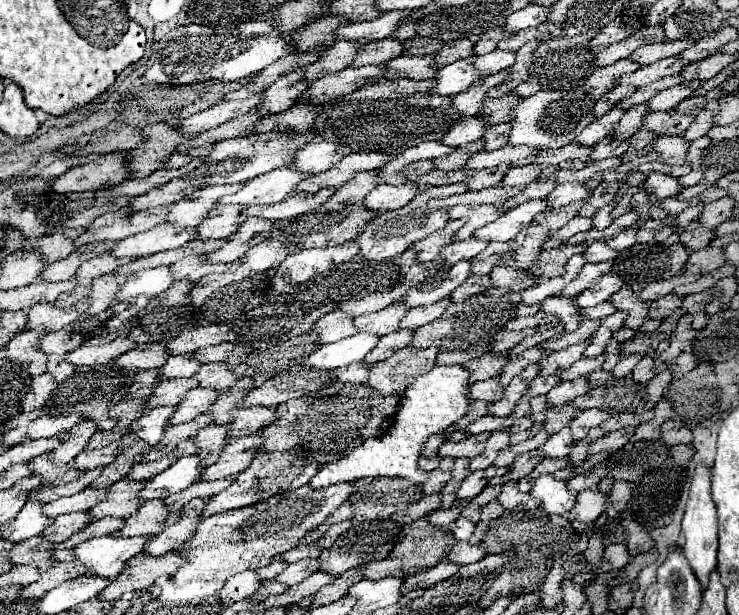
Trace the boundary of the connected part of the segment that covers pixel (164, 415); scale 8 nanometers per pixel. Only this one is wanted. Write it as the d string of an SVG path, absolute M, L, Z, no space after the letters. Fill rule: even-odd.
M162 406L162 408L154 408L150 414L144 414L134 426L132 432L138 434L142 440L146 440L150 446L156 446L168 426L168 420L172 418L172 414L176 412L174 406Z

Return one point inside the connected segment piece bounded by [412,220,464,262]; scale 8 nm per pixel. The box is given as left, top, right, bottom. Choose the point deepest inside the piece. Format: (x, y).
(429, 248)

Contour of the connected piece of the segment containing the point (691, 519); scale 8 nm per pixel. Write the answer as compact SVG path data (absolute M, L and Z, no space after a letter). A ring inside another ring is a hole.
M704 466L696 468L696 476L692 482L692 492L690 492L690 500L686 504L686 512L684 512L684 520L682 520L682 538L684 538L684 546L682 552L690 564L690 568L694 570L702 590L706 590L710 574L716 568L716 554L718 554L718 522L716 522L716 506L712 502L710 496L710 470Z

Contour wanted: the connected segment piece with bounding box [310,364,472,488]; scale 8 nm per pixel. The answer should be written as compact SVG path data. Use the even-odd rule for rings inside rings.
M456 364L456 366L434 366L434 370L430 370L428 374L420 376L414 380L414 384L402 394L402 400L398 404L398 418L394 418L394 426L382 434L380 438L368 438L366 442L362 442L362 446L358 446L358 450L352 450L354 454L346 454L346 458L334 460L334 462L324 462L322 470L318 472L318 476L314 476L310 480L310 486L314 488L324 488L330 484L338 484L338 482L350 482L350 480L358 480L358 478L376 478L376 476L400 476L400 478L408 478L412 482L426 482L430 472L420 470L418 468L418 460L422 458L422 450L424 450L424 442L432 436L432 434L440 434L444 432L448 426L452 426L454 422L458 422L462 416L468 414L470 408L470 370Z

